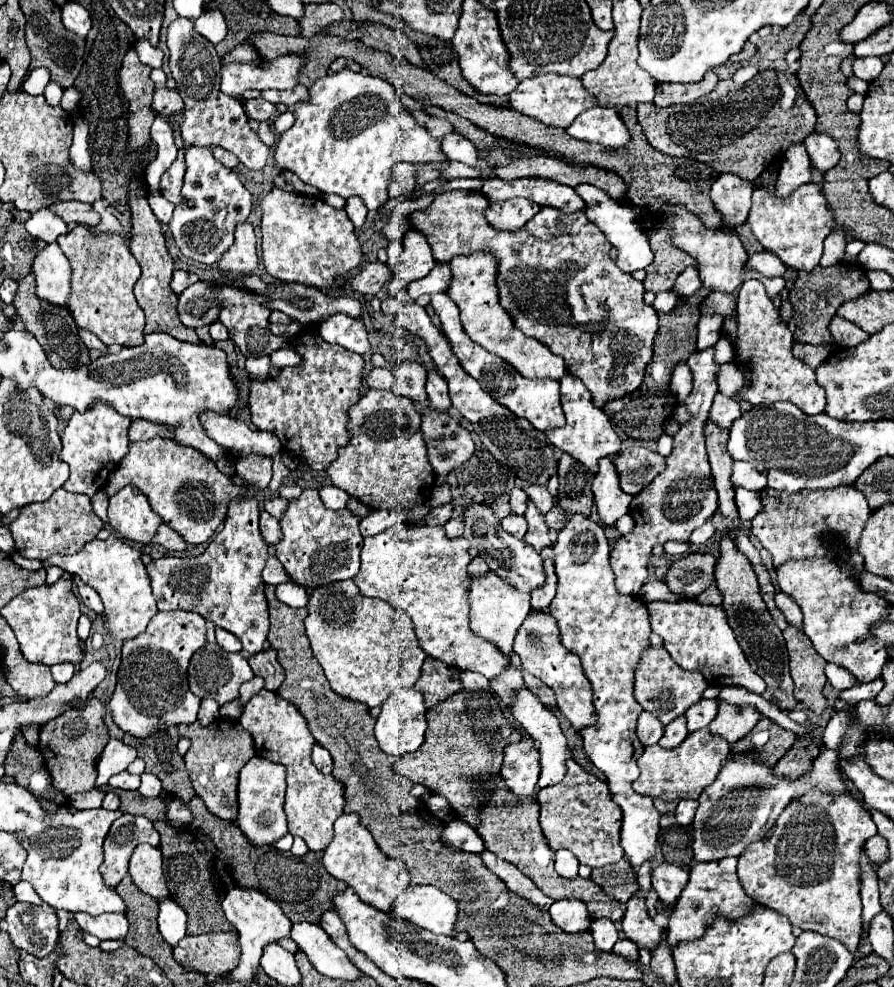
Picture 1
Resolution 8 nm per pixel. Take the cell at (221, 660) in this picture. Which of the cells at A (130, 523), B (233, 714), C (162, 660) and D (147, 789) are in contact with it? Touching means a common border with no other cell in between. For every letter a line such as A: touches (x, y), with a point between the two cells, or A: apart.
A: apart
B: touches (228, 702)
C: touches (187, 673)
D: apart

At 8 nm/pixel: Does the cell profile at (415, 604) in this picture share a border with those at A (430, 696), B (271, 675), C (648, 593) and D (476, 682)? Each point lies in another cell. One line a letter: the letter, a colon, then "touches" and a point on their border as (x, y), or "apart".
A: touches (442, 661)
B: apart
C: apart
D: touches (475, 672)

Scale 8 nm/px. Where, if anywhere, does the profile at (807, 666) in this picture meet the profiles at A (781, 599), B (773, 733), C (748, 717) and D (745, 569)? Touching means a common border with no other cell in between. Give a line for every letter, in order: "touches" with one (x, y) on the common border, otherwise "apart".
A: touches (795, 626)
B: apart
C: apart
D: touches (788, 666)

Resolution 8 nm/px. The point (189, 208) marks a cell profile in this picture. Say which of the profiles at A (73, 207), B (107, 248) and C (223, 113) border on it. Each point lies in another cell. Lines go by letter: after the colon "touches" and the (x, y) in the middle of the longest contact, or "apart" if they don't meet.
A: apart
B: apart
C: touches (198, 145)

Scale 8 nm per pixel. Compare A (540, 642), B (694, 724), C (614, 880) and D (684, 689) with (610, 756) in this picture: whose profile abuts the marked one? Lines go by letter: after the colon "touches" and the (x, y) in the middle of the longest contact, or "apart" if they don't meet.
A: touches (582, 669)
B: apart
C: touches (630, 864)
D: touches (633, 680)

